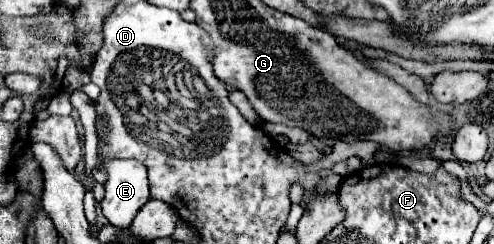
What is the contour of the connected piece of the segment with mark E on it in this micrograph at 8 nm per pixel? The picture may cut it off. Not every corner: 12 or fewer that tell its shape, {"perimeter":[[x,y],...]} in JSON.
{"perimeter":[[101,158],[105,218],[129,228],[151,198],[147,168],[135,158]]}

